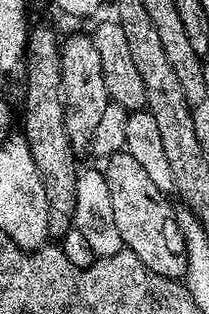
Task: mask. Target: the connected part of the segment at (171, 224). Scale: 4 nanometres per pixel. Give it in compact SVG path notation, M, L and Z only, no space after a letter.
M127 151L116 152L115 155L108 157L104 161L103 171L107 178L107 190L111 190L111 207L115 213L115 226L119 229L119 238L122 245L147 270L155 270L155 274L163 274L163 278L181 280L187 270L187 254L185 253L185 239L181 233L181 227L177 221L177 208L169 201L170 197L151 182L151 177L143 171L143 166L139 166L136 158L131 158Z

